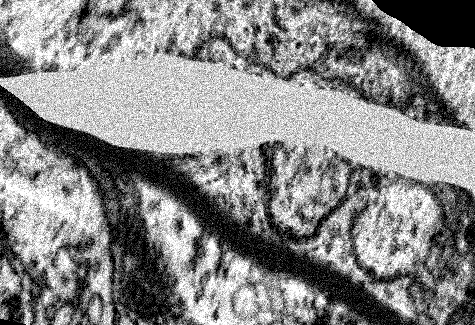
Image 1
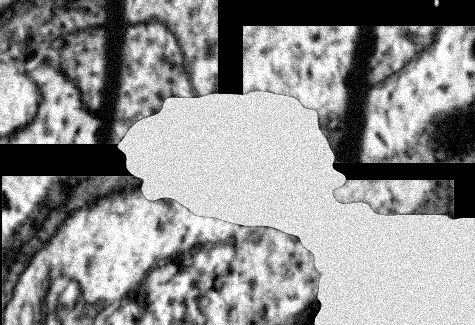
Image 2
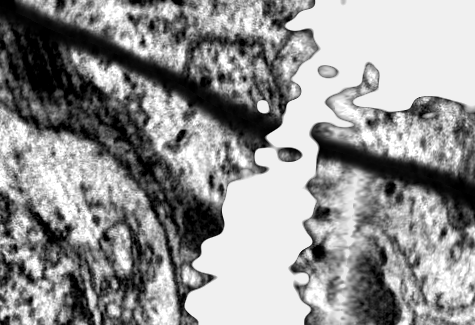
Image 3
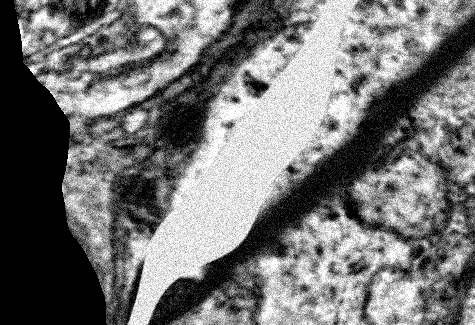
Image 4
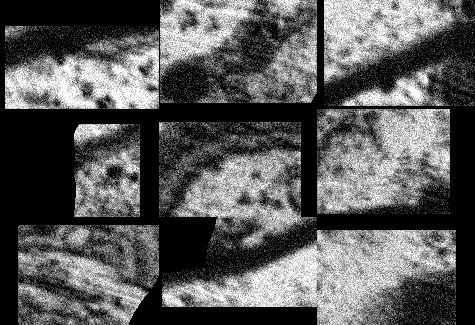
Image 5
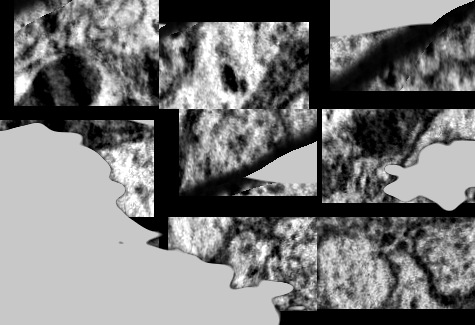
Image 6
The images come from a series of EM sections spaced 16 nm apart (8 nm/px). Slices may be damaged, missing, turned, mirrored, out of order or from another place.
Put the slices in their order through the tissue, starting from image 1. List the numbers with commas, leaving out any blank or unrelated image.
1, 6, 2, 4, 5, 3

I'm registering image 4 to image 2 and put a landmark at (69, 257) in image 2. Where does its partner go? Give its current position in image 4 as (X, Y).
(184, 31)

